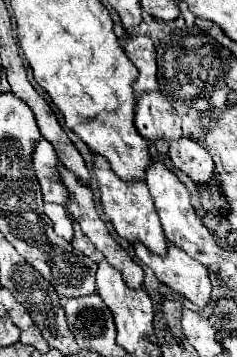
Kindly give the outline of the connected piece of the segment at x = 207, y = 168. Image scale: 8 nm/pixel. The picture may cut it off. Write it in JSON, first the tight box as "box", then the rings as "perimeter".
{"box":[169,137,215,183],"perimeter":[[[189,137],[169,141],[169,157],[173,165],[185,171],[195,183],[207,183],[215,175],[215,163],[207,149]]]}

